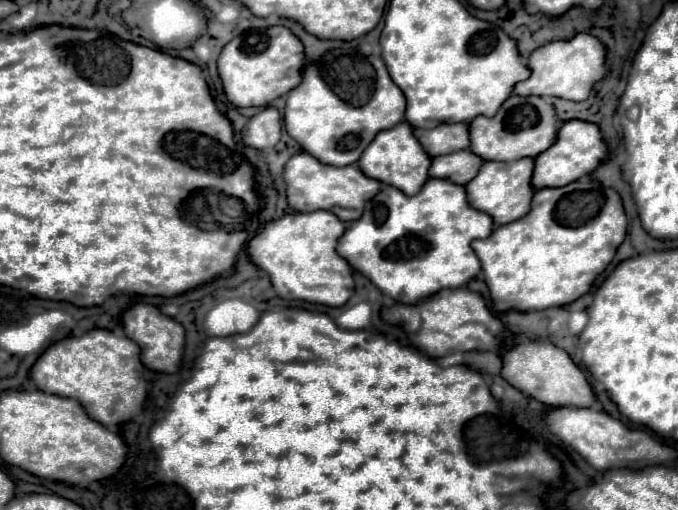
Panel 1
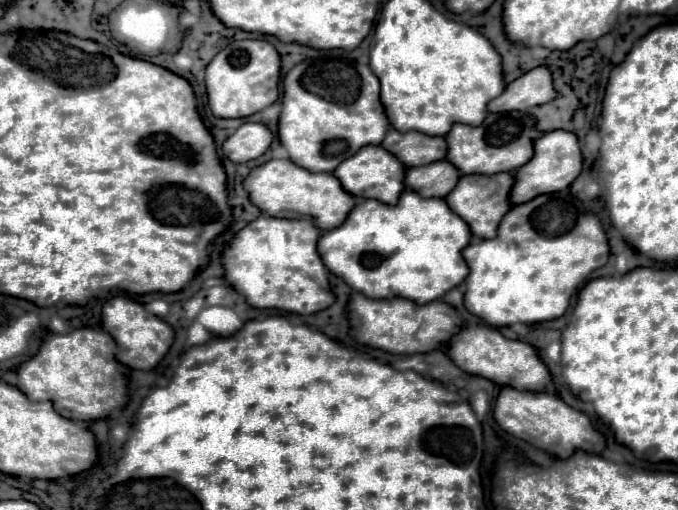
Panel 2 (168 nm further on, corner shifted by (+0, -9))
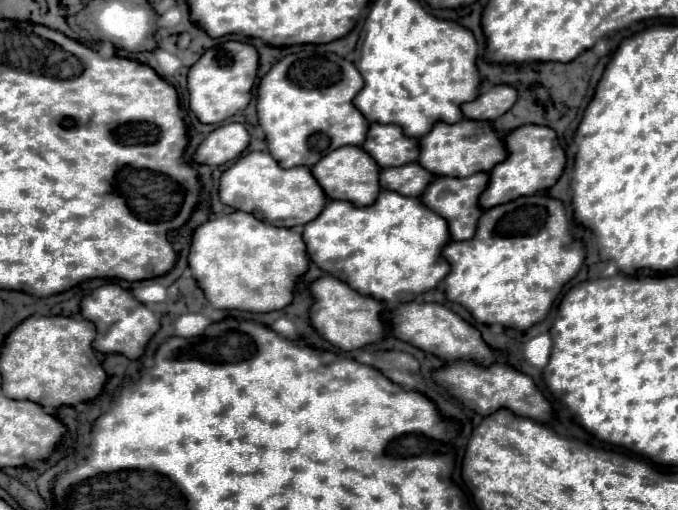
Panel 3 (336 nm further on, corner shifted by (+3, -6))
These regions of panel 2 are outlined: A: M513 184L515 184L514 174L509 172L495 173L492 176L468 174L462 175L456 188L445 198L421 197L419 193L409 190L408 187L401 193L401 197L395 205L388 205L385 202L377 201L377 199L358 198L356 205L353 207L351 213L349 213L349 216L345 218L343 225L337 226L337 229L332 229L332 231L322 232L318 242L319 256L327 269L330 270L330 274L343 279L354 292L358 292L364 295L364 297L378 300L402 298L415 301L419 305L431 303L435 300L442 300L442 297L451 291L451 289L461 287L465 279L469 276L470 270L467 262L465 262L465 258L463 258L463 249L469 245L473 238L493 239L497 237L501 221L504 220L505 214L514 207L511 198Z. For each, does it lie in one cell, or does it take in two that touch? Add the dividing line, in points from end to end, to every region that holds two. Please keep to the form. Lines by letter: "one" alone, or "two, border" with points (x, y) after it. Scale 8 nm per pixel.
A: two, border (444, 198), (448, 206), (468, 226), (473, 237)

